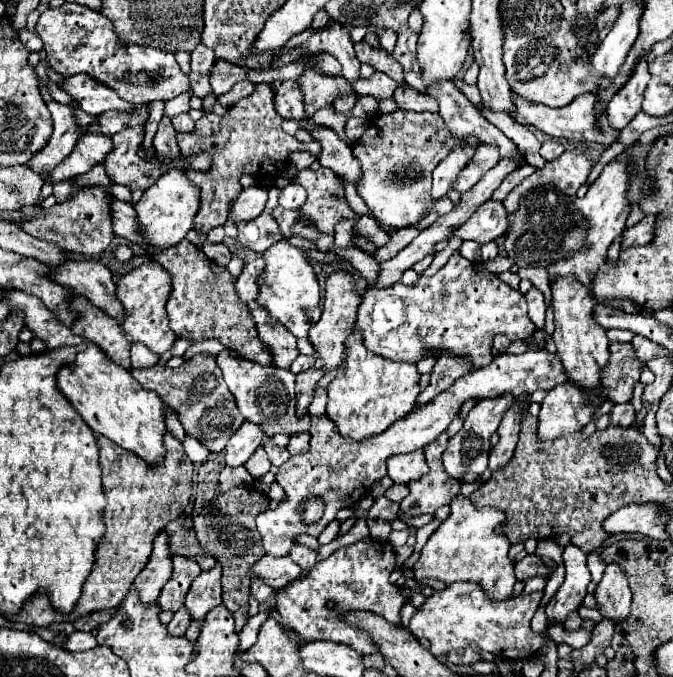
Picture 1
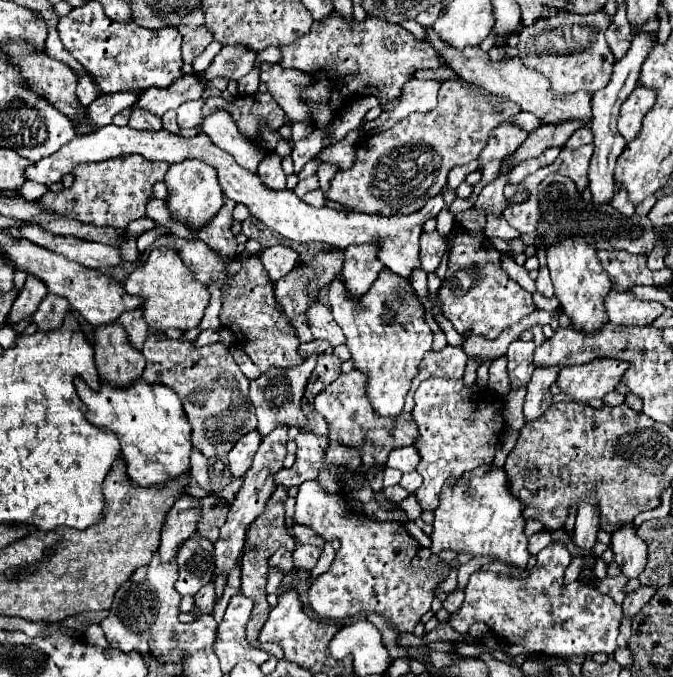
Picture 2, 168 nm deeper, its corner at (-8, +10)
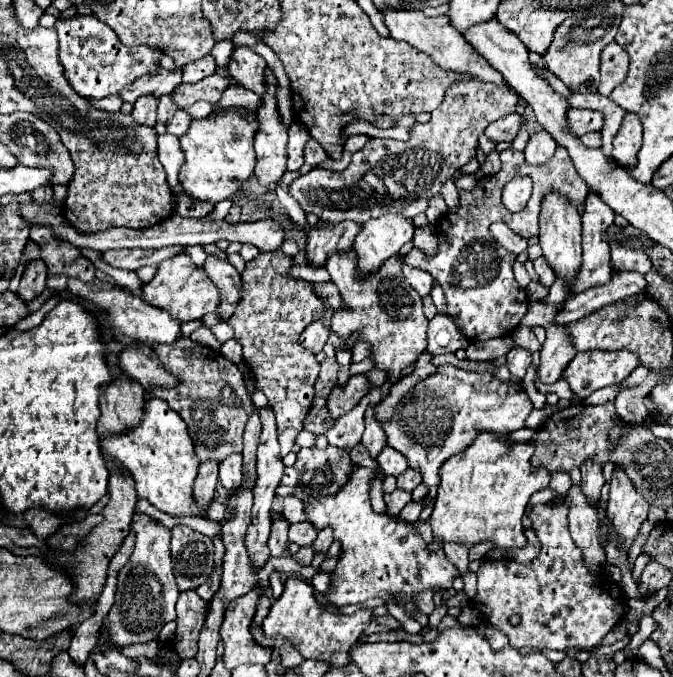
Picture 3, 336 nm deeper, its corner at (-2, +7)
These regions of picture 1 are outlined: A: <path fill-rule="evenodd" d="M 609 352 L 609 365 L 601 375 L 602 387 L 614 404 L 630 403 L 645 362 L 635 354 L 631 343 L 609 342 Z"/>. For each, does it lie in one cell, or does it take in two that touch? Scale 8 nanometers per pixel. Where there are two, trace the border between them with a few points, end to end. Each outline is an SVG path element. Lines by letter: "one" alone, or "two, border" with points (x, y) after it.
A: one

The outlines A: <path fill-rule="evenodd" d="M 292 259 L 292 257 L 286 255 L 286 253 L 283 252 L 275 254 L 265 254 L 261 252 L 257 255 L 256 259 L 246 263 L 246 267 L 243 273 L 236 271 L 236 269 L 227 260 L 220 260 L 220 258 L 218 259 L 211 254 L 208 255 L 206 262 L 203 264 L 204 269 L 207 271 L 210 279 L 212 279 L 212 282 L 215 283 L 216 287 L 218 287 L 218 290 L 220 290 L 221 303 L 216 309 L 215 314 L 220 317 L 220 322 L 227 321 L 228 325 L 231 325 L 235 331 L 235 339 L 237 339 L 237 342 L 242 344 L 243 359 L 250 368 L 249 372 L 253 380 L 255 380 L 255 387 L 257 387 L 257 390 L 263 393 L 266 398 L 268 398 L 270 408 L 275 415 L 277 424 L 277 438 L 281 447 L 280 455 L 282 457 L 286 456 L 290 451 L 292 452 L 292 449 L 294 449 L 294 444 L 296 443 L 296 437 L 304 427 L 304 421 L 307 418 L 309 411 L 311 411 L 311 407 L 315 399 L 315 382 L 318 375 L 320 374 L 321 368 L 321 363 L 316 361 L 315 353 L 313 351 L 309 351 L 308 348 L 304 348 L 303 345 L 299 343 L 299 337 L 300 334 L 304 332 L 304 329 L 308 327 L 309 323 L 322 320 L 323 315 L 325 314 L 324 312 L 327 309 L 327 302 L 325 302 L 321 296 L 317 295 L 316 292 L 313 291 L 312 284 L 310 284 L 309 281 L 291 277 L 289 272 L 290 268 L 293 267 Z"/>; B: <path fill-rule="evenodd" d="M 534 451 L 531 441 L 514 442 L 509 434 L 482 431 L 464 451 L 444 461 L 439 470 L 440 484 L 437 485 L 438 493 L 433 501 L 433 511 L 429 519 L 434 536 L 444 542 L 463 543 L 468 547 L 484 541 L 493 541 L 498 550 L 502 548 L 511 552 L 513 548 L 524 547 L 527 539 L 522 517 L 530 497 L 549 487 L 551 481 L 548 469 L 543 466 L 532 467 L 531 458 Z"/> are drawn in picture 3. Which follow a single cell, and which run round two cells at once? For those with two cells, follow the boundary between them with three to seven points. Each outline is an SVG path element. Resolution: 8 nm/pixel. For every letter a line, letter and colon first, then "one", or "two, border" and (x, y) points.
A: two, border (241, 273), (241, 298), (228, 321)
B: one

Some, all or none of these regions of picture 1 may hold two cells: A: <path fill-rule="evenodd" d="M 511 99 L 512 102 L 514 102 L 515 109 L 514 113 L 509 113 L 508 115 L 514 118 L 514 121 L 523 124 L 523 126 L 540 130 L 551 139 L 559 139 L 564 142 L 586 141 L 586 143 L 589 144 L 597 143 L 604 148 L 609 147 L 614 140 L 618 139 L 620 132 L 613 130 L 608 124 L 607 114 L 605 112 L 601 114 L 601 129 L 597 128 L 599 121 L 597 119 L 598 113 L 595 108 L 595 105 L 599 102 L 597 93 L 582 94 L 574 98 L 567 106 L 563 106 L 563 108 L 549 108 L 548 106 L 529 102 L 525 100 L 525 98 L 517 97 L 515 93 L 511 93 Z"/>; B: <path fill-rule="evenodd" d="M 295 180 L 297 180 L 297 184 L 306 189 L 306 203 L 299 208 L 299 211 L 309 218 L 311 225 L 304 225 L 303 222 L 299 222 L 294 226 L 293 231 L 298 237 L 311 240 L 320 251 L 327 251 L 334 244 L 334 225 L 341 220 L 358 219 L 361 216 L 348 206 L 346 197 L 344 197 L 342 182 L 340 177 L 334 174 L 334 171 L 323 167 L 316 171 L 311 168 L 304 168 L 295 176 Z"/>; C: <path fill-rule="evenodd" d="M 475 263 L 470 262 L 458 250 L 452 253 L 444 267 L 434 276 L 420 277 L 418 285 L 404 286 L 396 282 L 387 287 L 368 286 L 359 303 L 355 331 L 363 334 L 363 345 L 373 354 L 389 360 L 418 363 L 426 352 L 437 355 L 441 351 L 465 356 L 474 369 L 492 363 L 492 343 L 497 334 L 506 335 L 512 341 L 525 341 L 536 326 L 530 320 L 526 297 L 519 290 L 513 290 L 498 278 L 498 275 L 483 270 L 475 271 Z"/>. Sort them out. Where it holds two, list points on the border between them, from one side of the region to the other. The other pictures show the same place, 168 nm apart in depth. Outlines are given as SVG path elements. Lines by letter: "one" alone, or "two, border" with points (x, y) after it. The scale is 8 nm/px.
A: one
B: one
C: one

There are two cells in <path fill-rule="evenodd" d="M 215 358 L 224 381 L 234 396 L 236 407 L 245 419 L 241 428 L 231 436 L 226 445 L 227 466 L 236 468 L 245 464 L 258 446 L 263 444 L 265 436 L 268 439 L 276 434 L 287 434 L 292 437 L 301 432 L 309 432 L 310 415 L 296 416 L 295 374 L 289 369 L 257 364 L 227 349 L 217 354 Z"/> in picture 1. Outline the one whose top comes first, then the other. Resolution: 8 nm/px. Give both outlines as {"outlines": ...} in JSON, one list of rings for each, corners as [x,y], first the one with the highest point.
{"outlines":[[[[227,349],[217,354],[215,358],[224,381],[234,396],[236,407],[245,421],[261,426],[268,439],[276,434],[287,434],[292,437],[301,432],[309,432],[310,415],[296,416],[295,374],[289,369],[257,364]]],[[[245,421],[241,428],[235,432],[226,445],[226,464],[236,468],[242,466],[254,454],[258,446],[263,444],[265,434],[261,426]]]]}

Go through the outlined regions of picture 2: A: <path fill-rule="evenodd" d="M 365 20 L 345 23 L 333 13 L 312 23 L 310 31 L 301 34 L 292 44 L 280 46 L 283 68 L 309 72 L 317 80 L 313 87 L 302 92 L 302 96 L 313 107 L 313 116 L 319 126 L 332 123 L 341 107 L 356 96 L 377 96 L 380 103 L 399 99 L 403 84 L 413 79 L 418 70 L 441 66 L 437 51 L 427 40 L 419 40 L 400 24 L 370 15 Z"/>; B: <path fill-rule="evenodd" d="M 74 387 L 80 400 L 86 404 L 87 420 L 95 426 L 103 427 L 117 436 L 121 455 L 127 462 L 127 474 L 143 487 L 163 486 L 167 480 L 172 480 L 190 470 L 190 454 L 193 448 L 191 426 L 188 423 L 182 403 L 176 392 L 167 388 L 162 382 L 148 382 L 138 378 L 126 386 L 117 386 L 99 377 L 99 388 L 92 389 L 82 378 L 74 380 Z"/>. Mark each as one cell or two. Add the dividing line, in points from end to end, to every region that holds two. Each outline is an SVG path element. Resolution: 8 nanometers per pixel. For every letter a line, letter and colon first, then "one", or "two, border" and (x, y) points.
A: one
B: one

